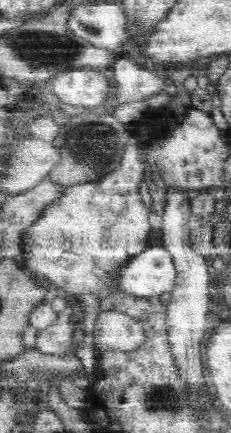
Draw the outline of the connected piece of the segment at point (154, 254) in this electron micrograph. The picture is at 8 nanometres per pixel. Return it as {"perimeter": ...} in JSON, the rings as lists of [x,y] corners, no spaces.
{"perimeter":[[[150,246],[139,253],[123,271],[123,287],[126,293],[149,297],[171,292],[178,283],[175,259],[167,247]]]}

